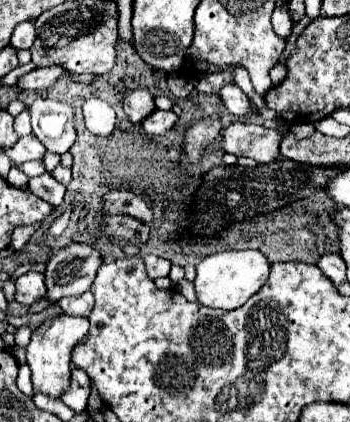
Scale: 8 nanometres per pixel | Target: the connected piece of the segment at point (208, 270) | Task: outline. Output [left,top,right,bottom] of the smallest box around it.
[195,250,269,310]

